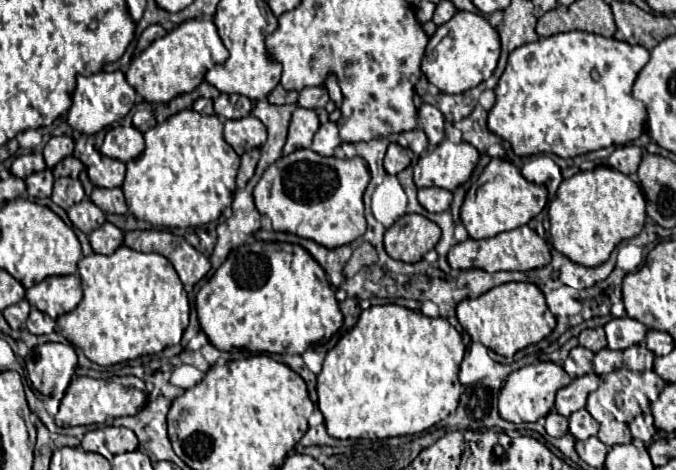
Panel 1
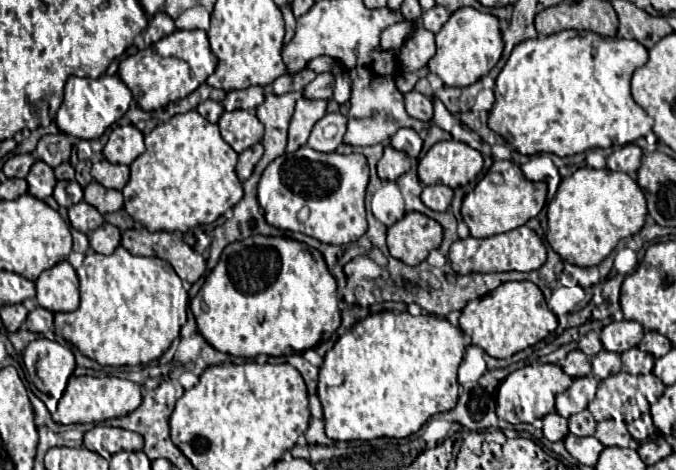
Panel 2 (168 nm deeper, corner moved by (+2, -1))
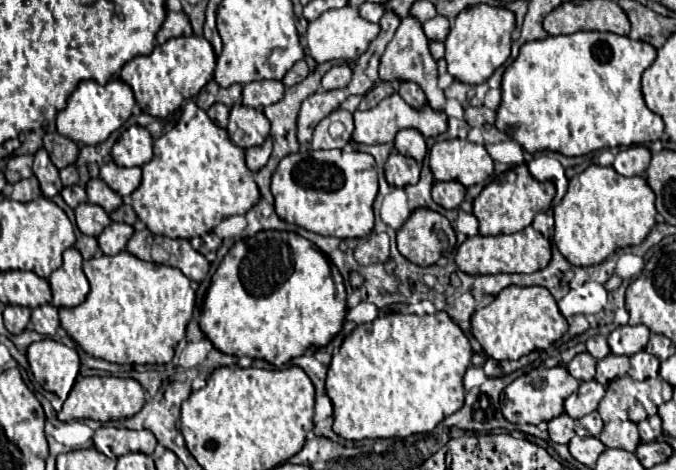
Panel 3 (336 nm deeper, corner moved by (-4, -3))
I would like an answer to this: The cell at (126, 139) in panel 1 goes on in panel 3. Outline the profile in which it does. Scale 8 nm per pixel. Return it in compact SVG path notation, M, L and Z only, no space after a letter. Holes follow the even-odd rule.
M131 126L115 142L111 156L125 168L143 166L153 158L153 138L143 126Z

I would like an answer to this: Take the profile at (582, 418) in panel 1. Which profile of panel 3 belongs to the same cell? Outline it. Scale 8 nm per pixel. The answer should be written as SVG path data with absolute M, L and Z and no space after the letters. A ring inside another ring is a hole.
M591 412L591 414L587 414L579 420L579 428L583 428L591 436L599 436L601 430L603 430L603 420L597 412Z

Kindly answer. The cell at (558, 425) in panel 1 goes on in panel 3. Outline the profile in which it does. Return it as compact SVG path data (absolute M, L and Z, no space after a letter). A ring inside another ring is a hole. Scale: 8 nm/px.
M561 414L549 422L549 436L557 444L569 444L569 440L575 436L575 420L567 414Z

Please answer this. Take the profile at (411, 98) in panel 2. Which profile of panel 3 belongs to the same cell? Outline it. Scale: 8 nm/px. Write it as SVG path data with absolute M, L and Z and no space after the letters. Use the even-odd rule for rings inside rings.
M401 82L401 88L399 88L399 96L413 108L421 108L425 104L425 92L419 88L419 84L415 82Z

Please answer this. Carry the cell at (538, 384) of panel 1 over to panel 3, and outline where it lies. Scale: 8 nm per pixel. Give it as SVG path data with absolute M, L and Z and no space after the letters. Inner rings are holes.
M561 366L557 368L537 368L517 380L513 380L503 391L501 412L513 424L541 424L557 418L563 412L565 398L579 388L579 382Z

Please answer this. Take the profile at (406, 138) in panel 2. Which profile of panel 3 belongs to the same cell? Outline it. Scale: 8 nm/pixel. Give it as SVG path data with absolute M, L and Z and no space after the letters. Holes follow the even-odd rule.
M401 130L395 136L395 148L399 150L399 154L403 156L411 156L417 162L423 162L425 152L427 152L427 144L421 132L417 130Z

